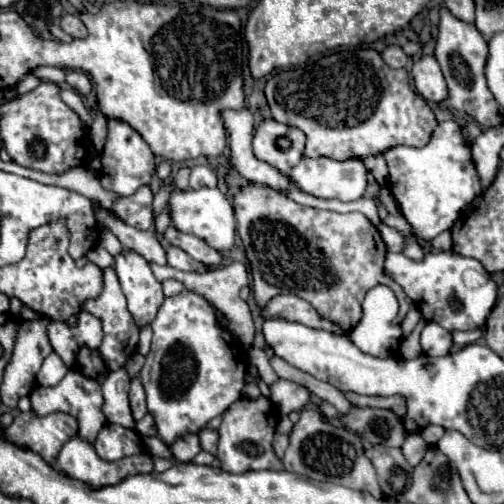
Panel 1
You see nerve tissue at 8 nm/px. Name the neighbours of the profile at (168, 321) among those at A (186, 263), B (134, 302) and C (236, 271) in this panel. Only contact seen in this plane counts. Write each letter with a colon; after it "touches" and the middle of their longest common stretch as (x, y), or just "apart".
A: apart
B: touches (157, 310)
C: touches (202, 296)

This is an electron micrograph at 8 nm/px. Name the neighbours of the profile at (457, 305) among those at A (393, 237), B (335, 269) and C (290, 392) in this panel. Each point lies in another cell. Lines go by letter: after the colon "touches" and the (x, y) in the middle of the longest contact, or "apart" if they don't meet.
A: touches (394, 252)
B: touches (396, 281)
C: apart

